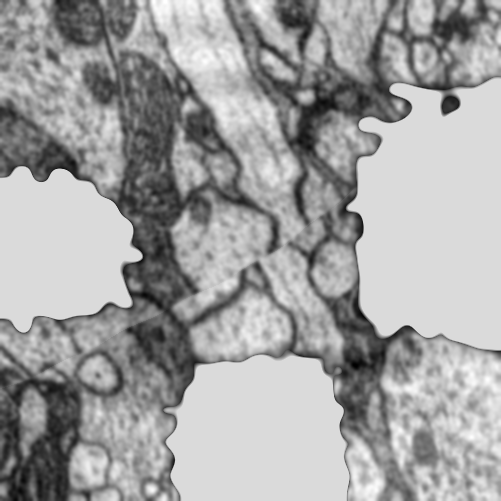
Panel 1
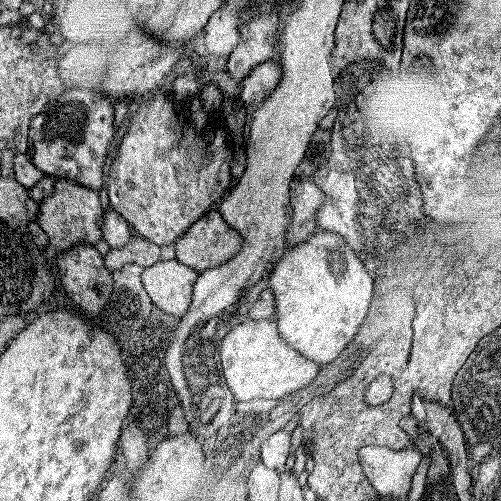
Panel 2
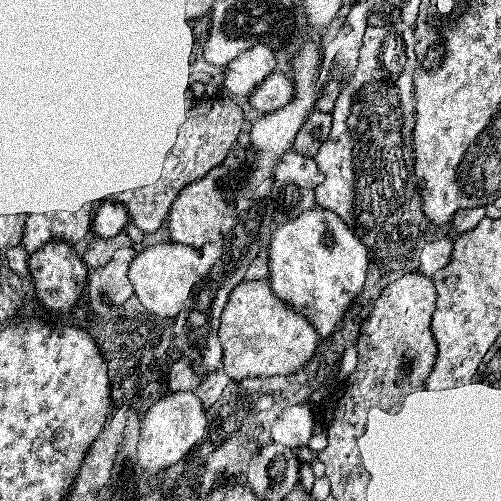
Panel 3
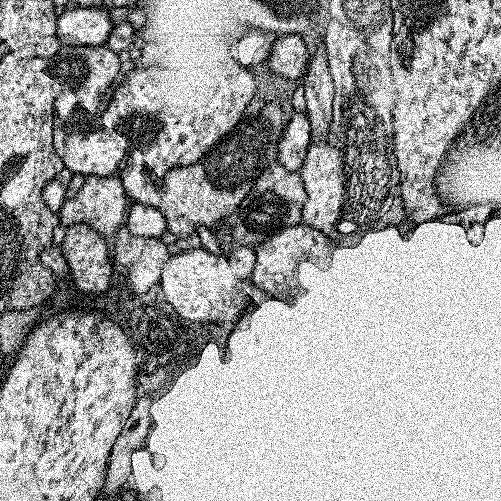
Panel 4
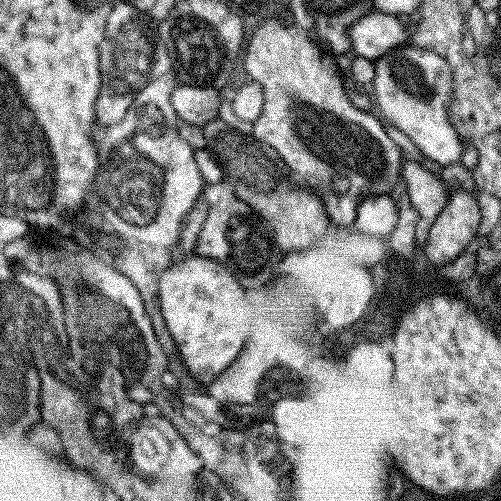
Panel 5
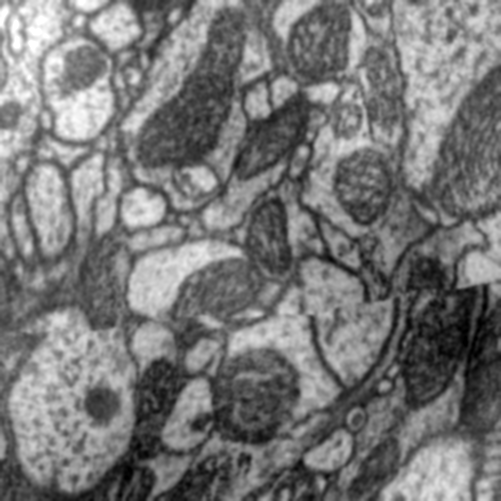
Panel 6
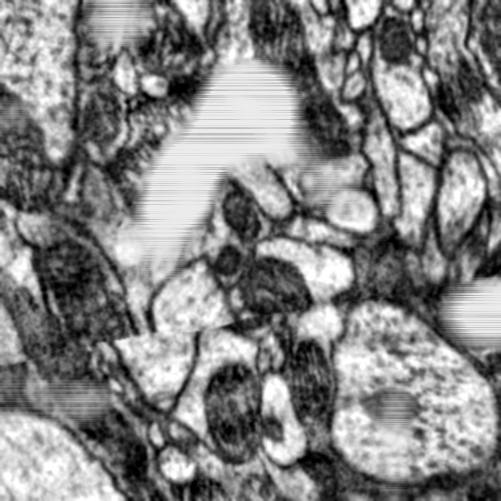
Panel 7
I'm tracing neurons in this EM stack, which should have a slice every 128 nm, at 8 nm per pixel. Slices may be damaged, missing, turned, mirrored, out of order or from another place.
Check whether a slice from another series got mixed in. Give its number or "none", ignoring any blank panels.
none

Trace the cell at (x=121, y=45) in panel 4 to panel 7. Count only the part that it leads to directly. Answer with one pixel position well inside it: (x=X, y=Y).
(x=353, y=87)

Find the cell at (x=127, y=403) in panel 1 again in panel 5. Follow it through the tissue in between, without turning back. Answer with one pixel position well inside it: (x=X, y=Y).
(x=82, y=401)

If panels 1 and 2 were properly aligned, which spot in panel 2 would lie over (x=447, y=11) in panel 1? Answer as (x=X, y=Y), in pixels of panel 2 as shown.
(x=40, y=26)

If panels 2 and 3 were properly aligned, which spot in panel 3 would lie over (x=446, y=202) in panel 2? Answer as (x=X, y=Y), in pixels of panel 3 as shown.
(x=435, y=205)

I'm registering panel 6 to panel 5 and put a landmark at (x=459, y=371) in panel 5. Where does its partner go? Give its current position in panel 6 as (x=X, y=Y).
(x=72, y=380)

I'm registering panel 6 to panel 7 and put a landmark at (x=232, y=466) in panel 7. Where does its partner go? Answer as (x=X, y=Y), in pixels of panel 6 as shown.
(x=256, y=456)

